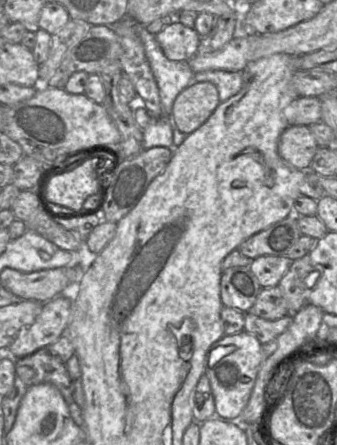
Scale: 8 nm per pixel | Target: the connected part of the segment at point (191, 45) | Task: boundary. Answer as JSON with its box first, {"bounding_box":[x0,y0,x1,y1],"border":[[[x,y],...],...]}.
{"bounding_box":[155,21,201,61],"border":[[[179,21],[167,25],[155,36],[163,53],[171,61],[189,61],[197,54],[201,39],[194,28]]]}

